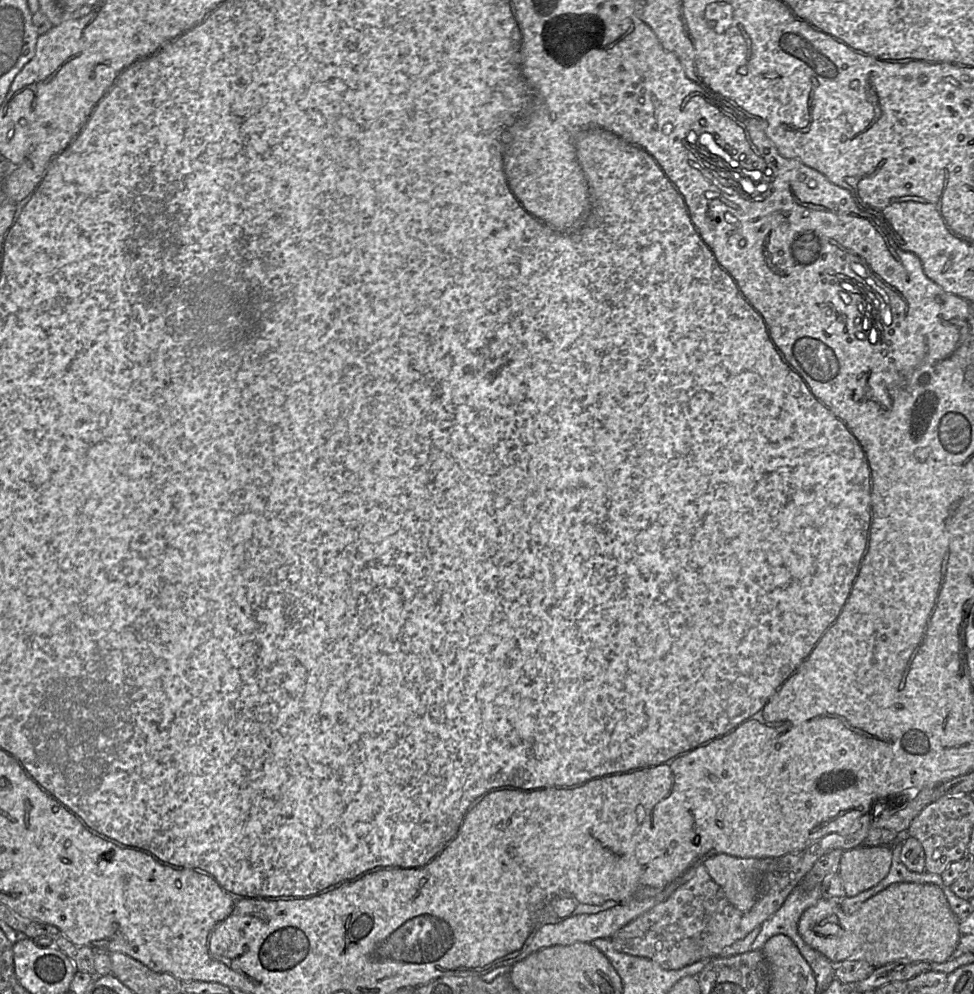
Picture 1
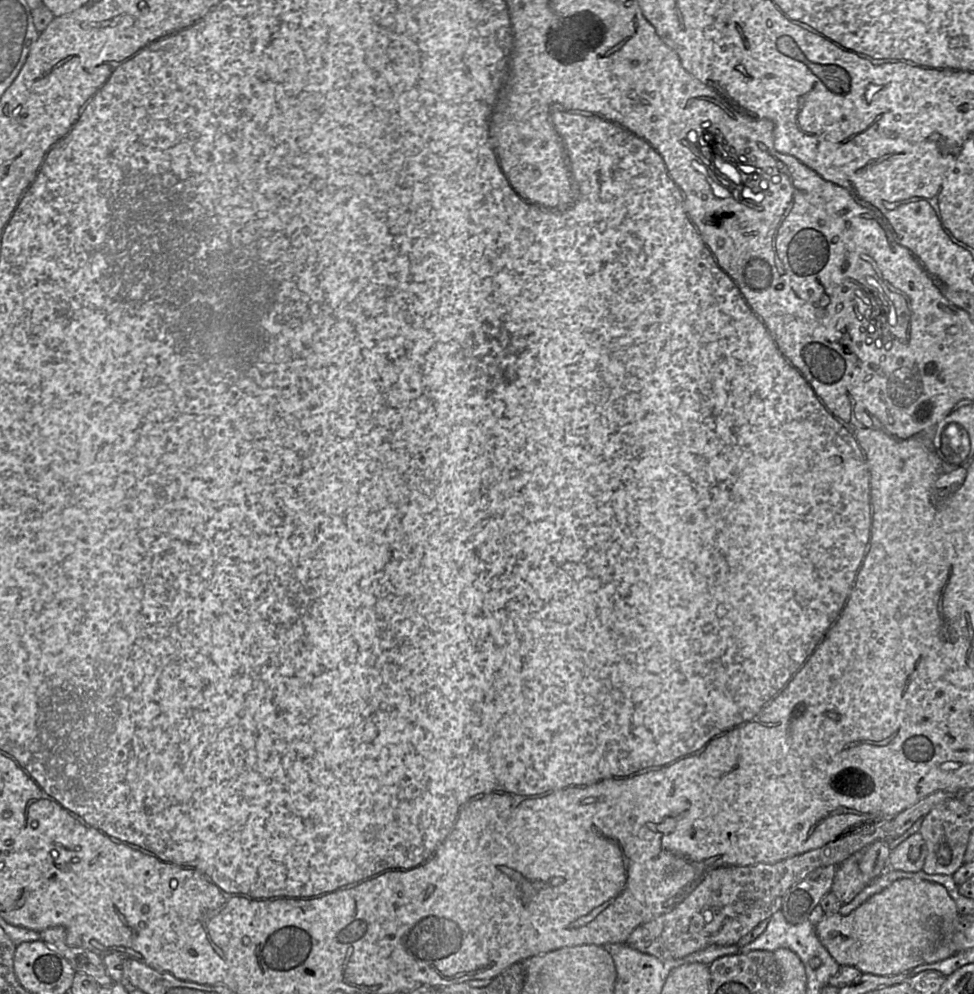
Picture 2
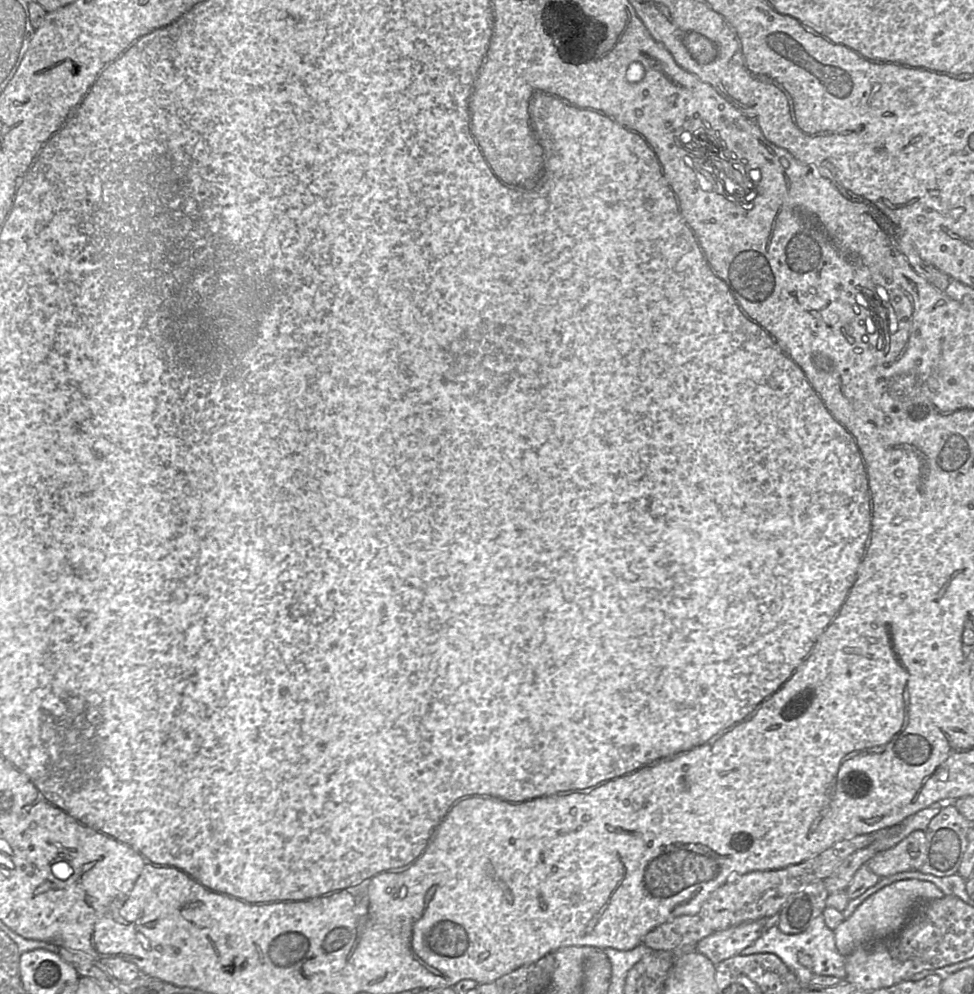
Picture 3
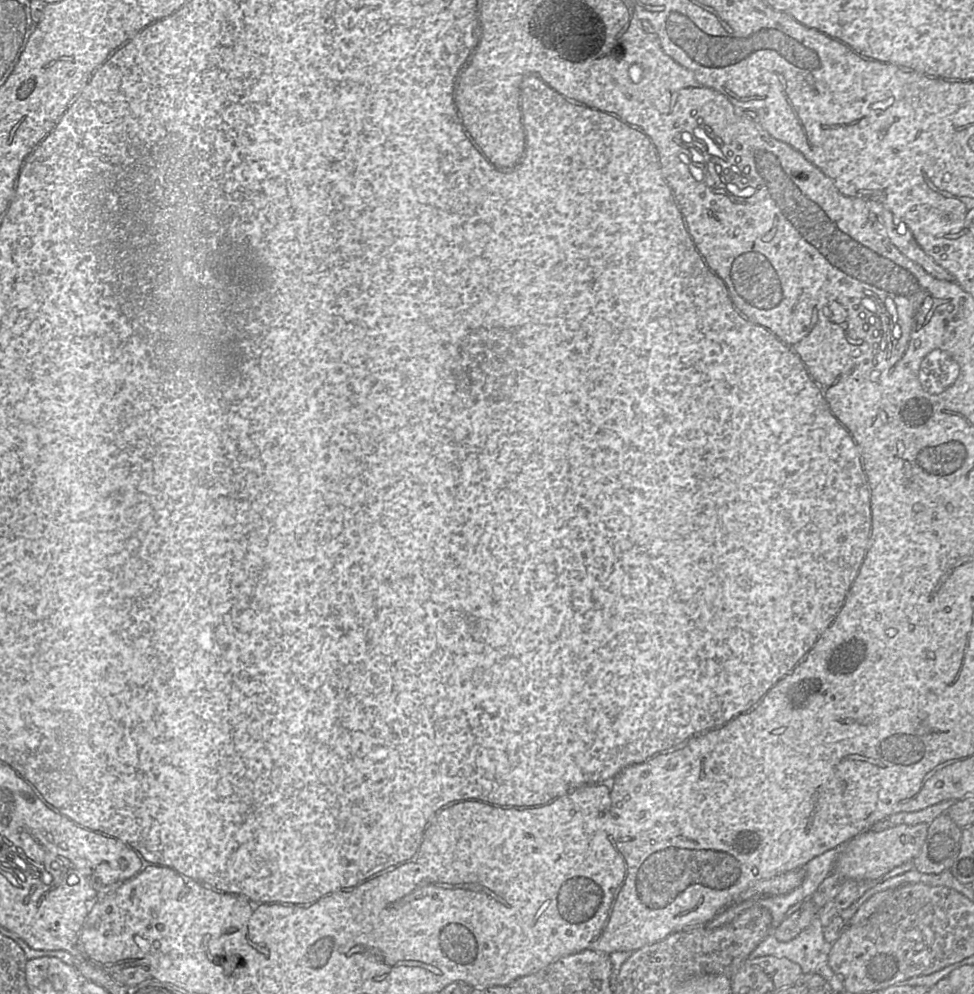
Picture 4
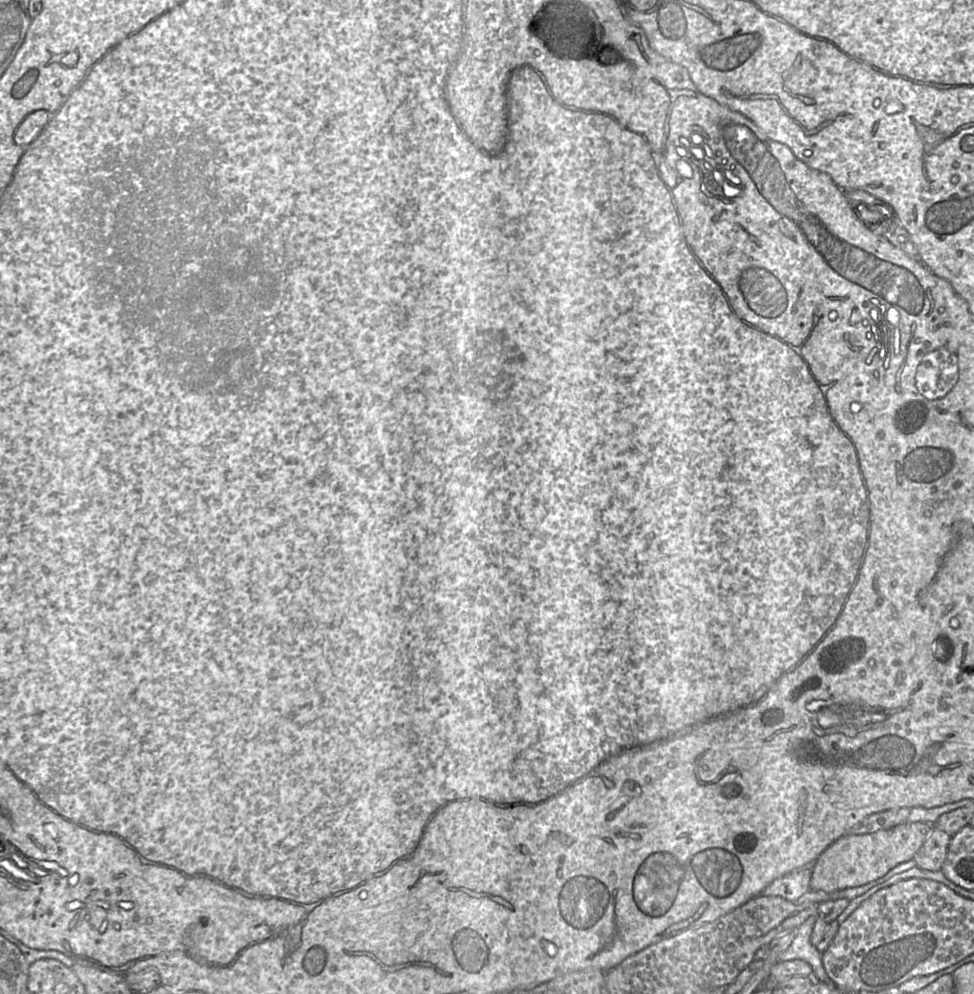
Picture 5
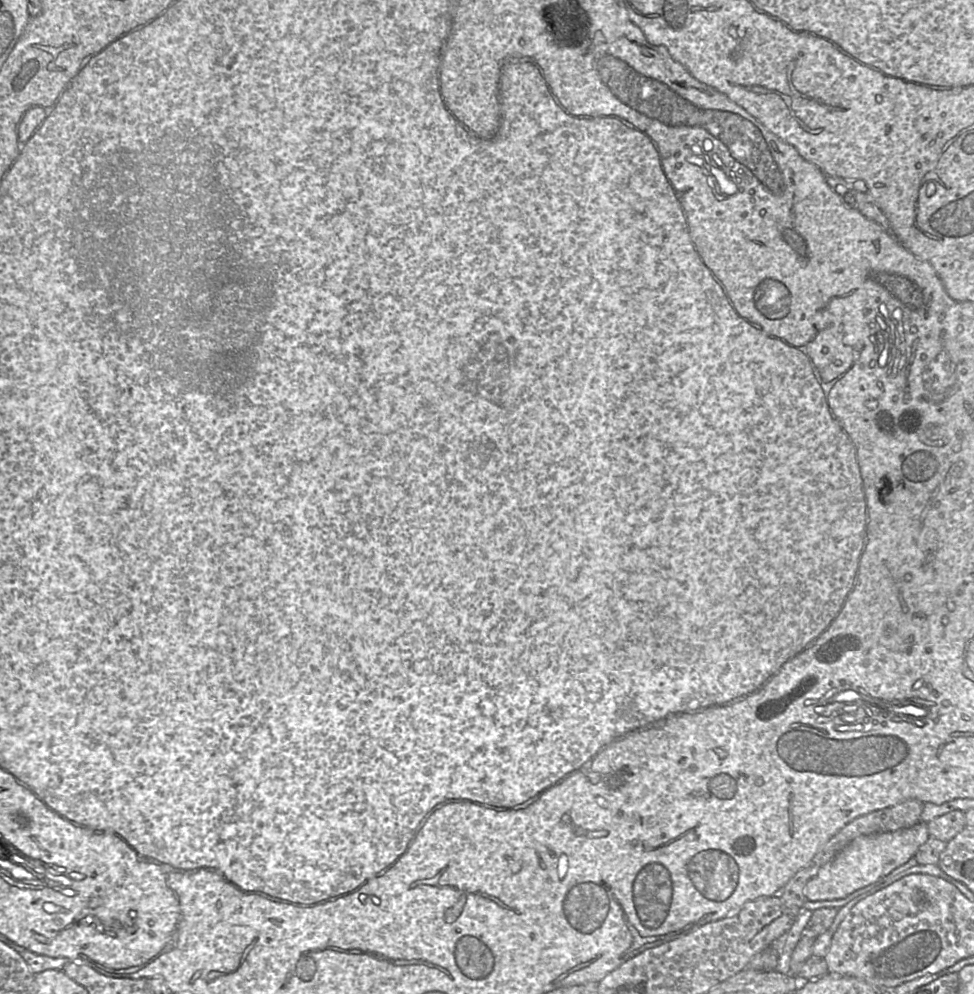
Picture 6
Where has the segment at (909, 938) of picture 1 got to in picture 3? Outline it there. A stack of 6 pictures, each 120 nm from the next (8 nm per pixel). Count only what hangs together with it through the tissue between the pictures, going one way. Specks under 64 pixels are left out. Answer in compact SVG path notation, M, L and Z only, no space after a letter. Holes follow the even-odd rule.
M918 879L899 880L884 886L863 901L833 930L838 952L846 957L863 944L892 938L902 929L919 904L943 896L944 893L936 885Z

